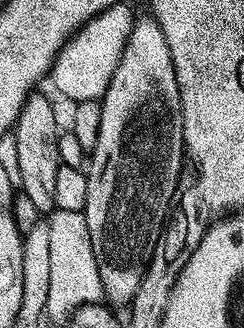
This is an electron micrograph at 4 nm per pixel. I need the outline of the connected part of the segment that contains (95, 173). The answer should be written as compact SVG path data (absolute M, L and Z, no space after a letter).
M134 18L119 65L99 102L99 141L87 159L87 199L83 214L104 298L114 308L124 308L133 302L145 276L145 266L151 261L155 245L165 230L171 200L176 196L177 184L183 178L181 158L184 160L187 155L175 65L171 61L171 49L167 49L167 37L163 37L163 29L156 19Z

